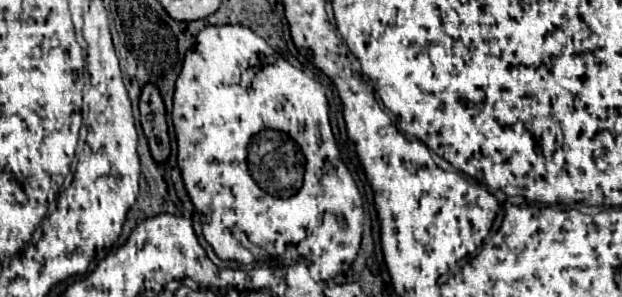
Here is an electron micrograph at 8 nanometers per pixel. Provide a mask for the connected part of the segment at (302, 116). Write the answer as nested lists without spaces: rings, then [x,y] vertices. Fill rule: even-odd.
[[[206,26],[196,36],[196,44],[184,58],[174,90],[171,117],[178,140],[178,166],[192,204],[200,214],[204,238],[218,258],[240,264],[270,260],[274,256],[288,260],[302,258],[314,270],[318,266],[320,280],[330,280],[346,272],[360,250],[364,224],[362,198],[336,148],[324,86],[288,64],[280,54],[266,48],[266,44],[264,38],[244,26]],[[266,128],[286,132],[306,158],[304,184],[290,198],[270,196],[254,182],[248,170],[248,144],[254,134]],[[238,230],[244,232],[246,240],[238,240]]]

